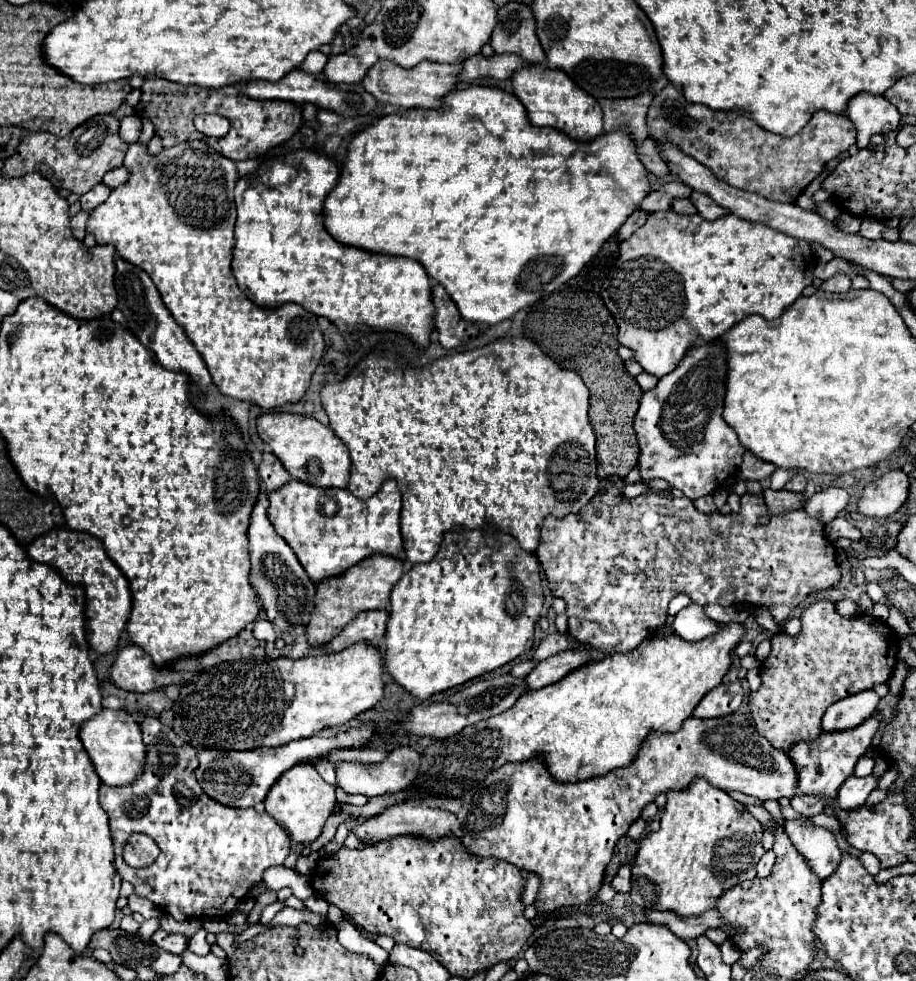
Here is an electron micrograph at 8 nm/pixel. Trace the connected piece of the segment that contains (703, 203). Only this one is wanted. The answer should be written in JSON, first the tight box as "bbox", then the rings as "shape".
{"bbox":[689,191,729,221],"shape":[[[693,191],[689,199],[691,199],[691,201],[693,201],[693,205],[697,207],[699,215],[701,215],[701,217],[705,217],[705,219],[709,219],[709,221],[719,219],[719,217],[723,217],[723,215],[727,215],[727,213],[729,213],[725,207],[721,207],[721,205],[717,205],[713,199],[709,199],[709,195],[703,195],[703,193]]]}

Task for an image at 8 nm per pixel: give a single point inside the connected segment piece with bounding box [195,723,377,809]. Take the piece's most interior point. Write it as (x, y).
(241, 779)

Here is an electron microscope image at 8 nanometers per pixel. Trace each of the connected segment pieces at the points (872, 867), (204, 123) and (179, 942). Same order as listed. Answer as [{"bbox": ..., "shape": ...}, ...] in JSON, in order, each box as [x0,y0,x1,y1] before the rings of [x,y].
[{"bbox":[861,853,881,875],"shape":[[[861,853],[861,863],[867,867],[867,871],[871,873],[871,875],[877,875],[879,871],[881,871],[881,865],[879,865],[879,859],[875,857],[875,855],[871,855],[871,853]]]},{"bbox":[195,115,229,137],"shape":[[[199,115],[195,119],[195,127],[207,137],[223,137],[229,131],[229,121],[219,115]]]},{"bbox":[153,929,189,955],"shape":[[[159,929],[153,937],[153,943],[157,947],[161,947],[163,951],[169,951],[169,953],[175,953],[175,955],[181,955],[185,949],[187,949],[187,943],[189,939],[185,935],[177,935],[177,933],[167,933],[163,929]]]}]

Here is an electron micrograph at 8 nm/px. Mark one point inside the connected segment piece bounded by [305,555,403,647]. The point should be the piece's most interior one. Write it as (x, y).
(366, 586)

